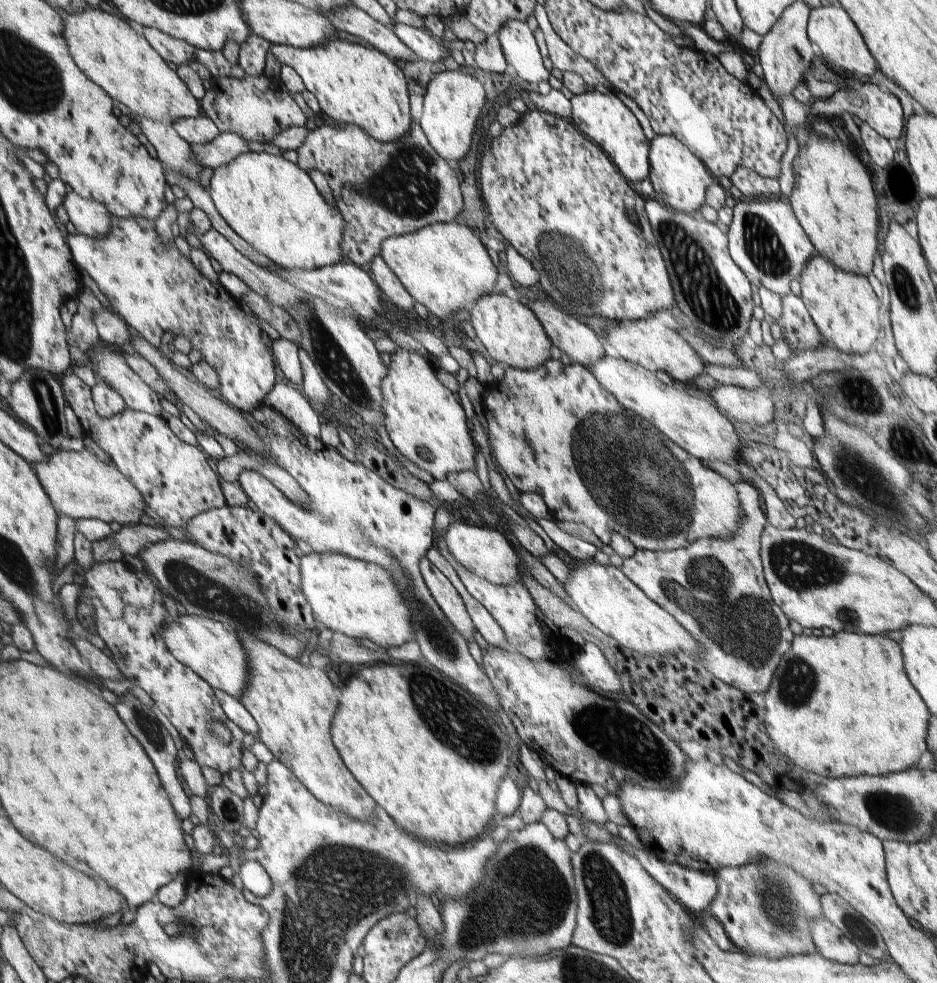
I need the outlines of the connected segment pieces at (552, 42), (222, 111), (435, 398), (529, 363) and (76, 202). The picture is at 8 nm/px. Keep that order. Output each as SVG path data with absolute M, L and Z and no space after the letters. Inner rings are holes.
M537 4L533 16L535 16L537 24L539 24L539 30L541 30L543 36L545 36L547 54L549 54L549 60L551 60L553 68L557 68L557 70L561 70L561 72L575 72L575 74L579 74L579 76L587 82L587 88L589 88L589 90L591 90L593 86L597 86L597 84L605 84L605 86L607 86L605 76L603 76L589 60L585 60L583 56L575 54L575 52L555 34L555 30L553 30L553 26L551 26L551 22L549 22L547 12L545 12L543 6Z
M243 72L241 80L235 78L217 78L213 80L213 102L211 102L211 92L209 88L205 90L203 98L199 100L199 106L203 110L203 114L207 114L207 118L217 126L219 134L239 134L245 140L253 140L253 142L271 142L279 132L287 130L287 128L303 128L305 124L305 116L299 110L299 106L293 102L293 98L289 96L287 88L283 86L283 82L279 78L267 78L265 74L261 76L249 76L247 72ZM213 106L213 110L217 110L217 116L209 116L209 110Z
M397 348L389 358L389 370L381 380L381 412L385 416L383 426L395 450L429 472L435 480L445 480L447 474L453 472L473 472L477 448L471 430L467 430L467 418L451 390L437 380L435 370L419 354Z
M483 294L479 300L469 308L471 326L487 350L487 354L499 364L507 368L519 370L535 370L551 358L551 340L545 334L541 322L535 314L525 306L521 300L509 300L505 294Z
M67 190L65 200L61 204L69 216L69 222L75 226L77 234L87 234L87 236L99 236L107 234L111 228L111 214L109 210L95 202L79 196L73 190Z

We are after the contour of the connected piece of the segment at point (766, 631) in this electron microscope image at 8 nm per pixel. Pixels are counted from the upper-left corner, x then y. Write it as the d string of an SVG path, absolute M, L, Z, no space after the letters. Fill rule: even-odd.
M745 480L735 482L733 488L741 504L741 520L731 538L697 538L687 548L679 550L635 550L633 556L623 558L619 570L647 598L669 612L681 624L681 628L689 632L689 636L691 628L703 630L705 636L711 638L725 654L739 656L755 666L751 668L747 664L739 670L741 678L735 678L737 690L765 692L779 660L785 656L795 636L789 630L789 618L771 600L771 592L763 576L761 532L767 524L767 518L757 502L759 490ZM773 646L777 648L773 650ZM769 650L773 650L773 654L769 656L767 664L763 664L761 660L767 658Z

